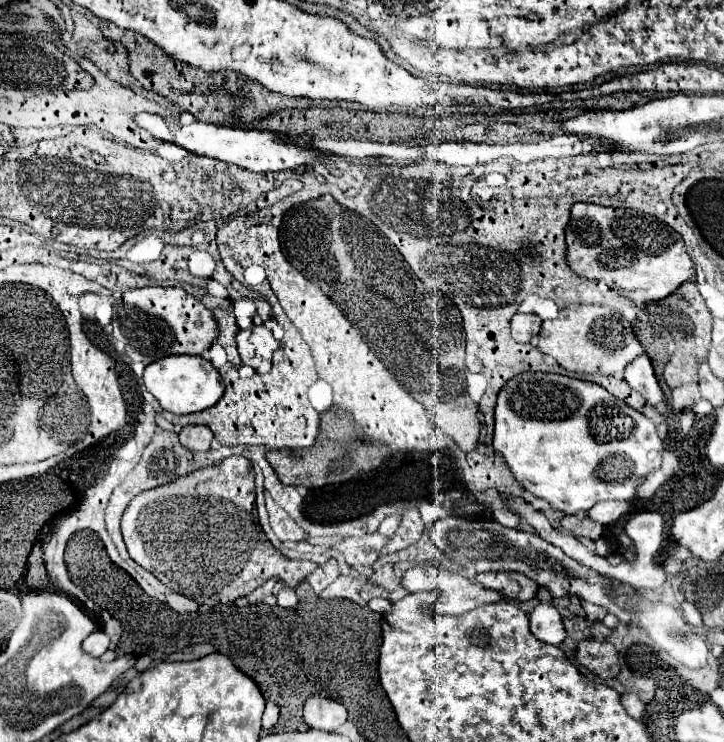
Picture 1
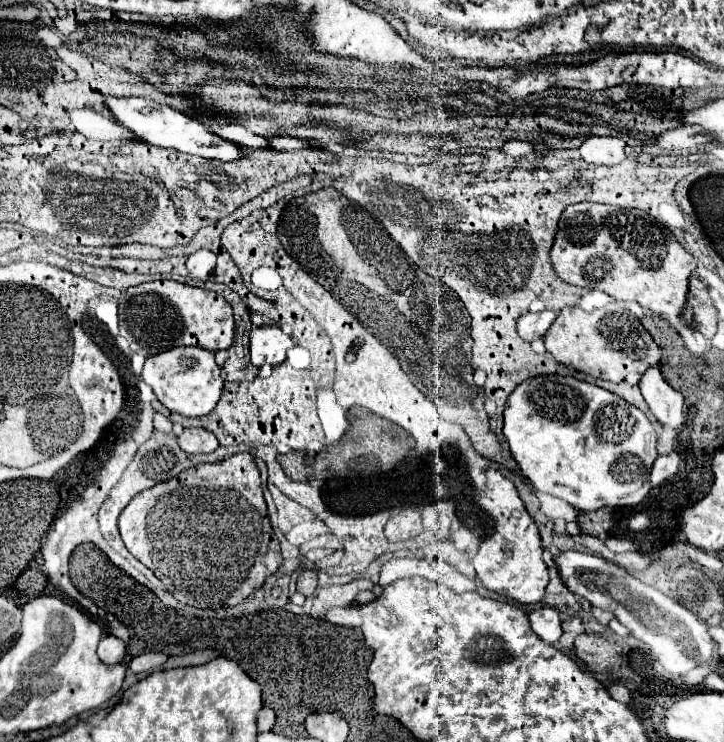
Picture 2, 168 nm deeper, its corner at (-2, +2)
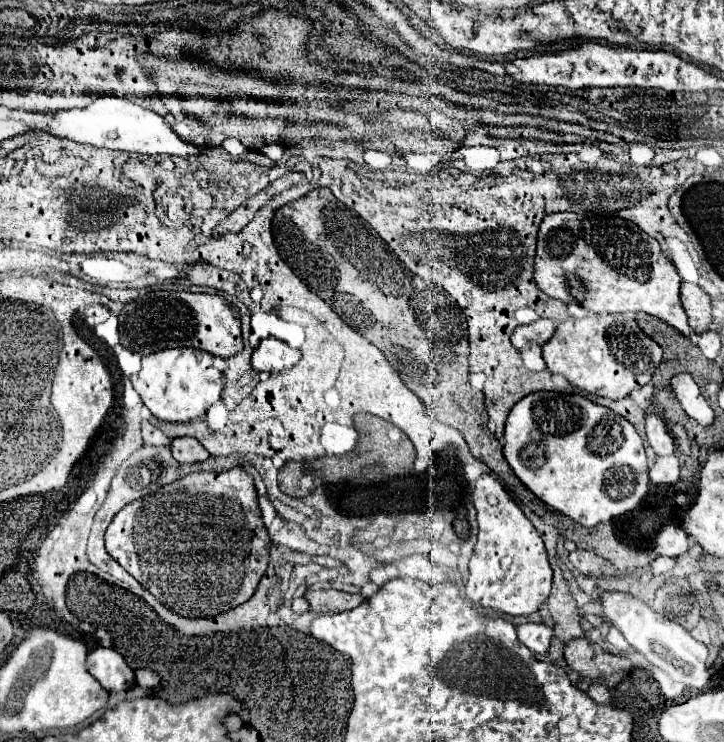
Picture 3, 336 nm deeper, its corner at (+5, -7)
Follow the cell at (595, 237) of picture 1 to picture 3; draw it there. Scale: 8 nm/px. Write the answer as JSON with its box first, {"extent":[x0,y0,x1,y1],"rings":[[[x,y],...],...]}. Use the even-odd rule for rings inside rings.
{"extent":[534,212,690,338],"rings":[[[558,212],[548,214],[538,232],[538,250],[534,260],[534,280],[542,292],[558,298],[566,304],[576,300],[592,312],[646,312],[660,318],[668,326],[676,328],[680,334],[690,338],[688,316],[680,304],[680,274],[666,254],[662,254],[658,242],[646,232],[638,230],[632,222],[614,216],[594,216],[594,214],[572,214]]]}

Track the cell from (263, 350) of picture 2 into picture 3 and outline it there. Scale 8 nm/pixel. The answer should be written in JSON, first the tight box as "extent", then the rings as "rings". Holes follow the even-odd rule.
{"extent":[252,338,300,372],"rings":[[[264,338],[252,352],[256,372],[282,372],[300,360],[300,350],[290,348],[278,338]]]}

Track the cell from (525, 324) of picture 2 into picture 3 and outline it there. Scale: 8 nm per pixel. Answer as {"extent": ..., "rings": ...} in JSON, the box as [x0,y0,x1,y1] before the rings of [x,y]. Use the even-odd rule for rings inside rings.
{"extent":[512,318,556,350],"rings":[[[540,318],[540,320],[536,320],[528,326],[518,326],[512,334],[512,346],[518,348],[518,350],[532,348],[532,346],[542,346],[550,340],[554,330],[556,330],[556,326],[548,318]]]}

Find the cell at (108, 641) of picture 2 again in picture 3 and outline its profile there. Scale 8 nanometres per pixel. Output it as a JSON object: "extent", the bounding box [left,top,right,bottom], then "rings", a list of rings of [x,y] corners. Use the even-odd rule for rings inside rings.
{"extent":[86,648,134,692],"rings":[[[114,648],[92,650],[88,654],[86,668],[108,692],[122,692],[134,682],[132,668]]]}

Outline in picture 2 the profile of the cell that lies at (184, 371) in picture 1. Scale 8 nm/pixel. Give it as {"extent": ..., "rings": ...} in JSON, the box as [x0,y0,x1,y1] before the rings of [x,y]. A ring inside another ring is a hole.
{"extent":[141,347,223,417],"rings":[[[175,347],[157,353],[145,361],[141,377],[169,411],[185,417],[201,417],[211,413],[223,391],[221,367],[215,363],[215,353],[203,347]]]}

